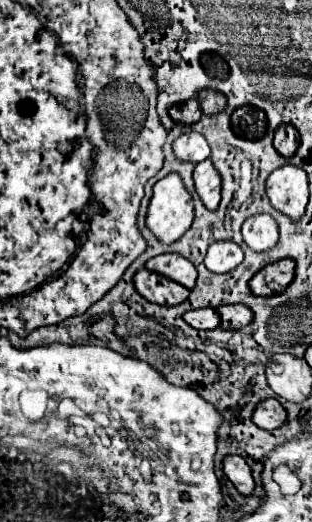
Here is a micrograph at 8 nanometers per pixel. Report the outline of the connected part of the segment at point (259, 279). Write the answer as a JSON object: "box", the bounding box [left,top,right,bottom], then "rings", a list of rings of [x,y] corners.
{"box":[249,259,295,297],"rings":[[[283,259],[283,261],[275,261],[271,265],[265,265],[249,281],[249,287],[251,287],[253,295],[271,297],[271,295],[283,293],[287,289],[287,285],[293,281],[293,277],[295,277],[295,261]]]}

